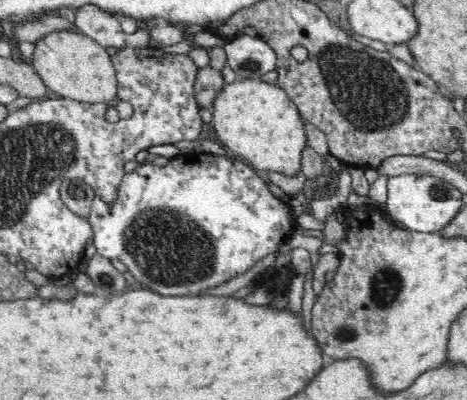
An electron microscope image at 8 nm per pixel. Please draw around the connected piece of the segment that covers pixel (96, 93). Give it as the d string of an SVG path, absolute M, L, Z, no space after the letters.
M53 32L43 42L37 44L37 54L33 56L31 64L37 74L43 78L45 86L51 88L65 100L75 102L89 102L89 104L105 104L117 106L117 72L111 62L107 50L93 38L83 36L81 32Z

